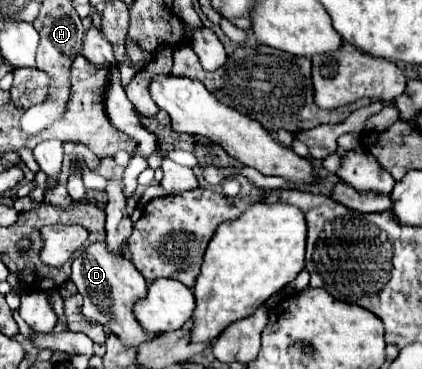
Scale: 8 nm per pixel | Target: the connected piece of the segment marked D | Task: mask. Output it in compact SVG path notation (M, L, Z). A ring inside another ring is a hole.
M93 242L73 260L71 280L75 282L79 294L85 300L83 302L85 318L97 320L109 332L115 332L123 340L123 344L133 346L133 348L137 348L143 340L153 338L153 336L147 336L139 328L139 324L133 316L133 302L147 294L147 280L139 274L139 270L123 254L119 256L119 254L111 252L105 242Z

